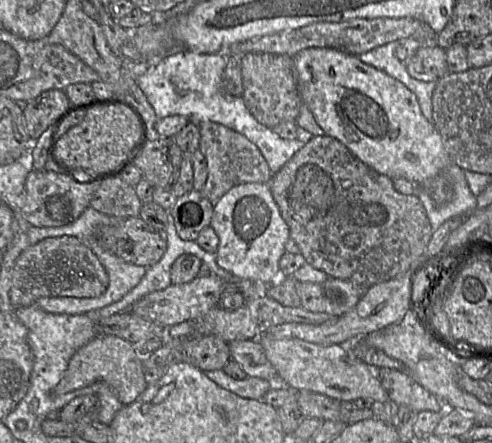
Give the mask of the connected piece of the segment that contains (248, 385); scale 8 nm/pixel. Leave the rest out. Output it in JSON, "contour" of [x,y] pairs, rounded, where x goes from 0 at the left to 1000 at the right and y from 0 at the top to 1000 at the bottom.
{"contour":[[[451,833],[415,837],[425,856],[435,860],[447,874],[461,878],[488,896],[516,903],[535,903],[539,889],[559,871],[528,851],[504,849],[498,856],[484,858],[459,844]]]}

